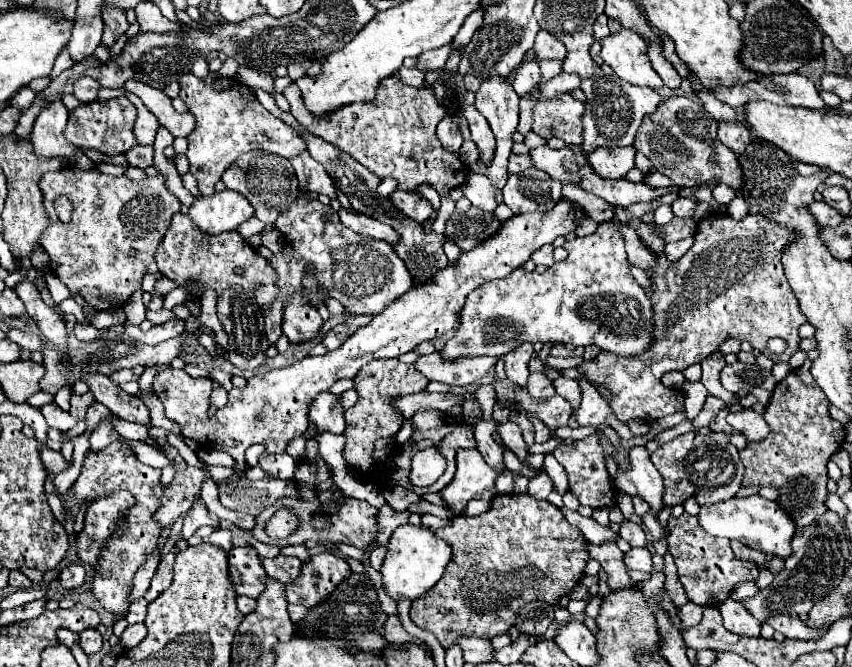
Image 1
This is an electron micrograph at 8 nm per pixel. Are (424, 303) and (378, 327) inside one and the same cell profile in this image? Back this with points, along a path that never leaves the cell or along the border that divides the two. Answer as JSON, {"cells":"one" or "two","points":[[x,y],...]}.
{"cells":"one","points":[[399,318]]}

